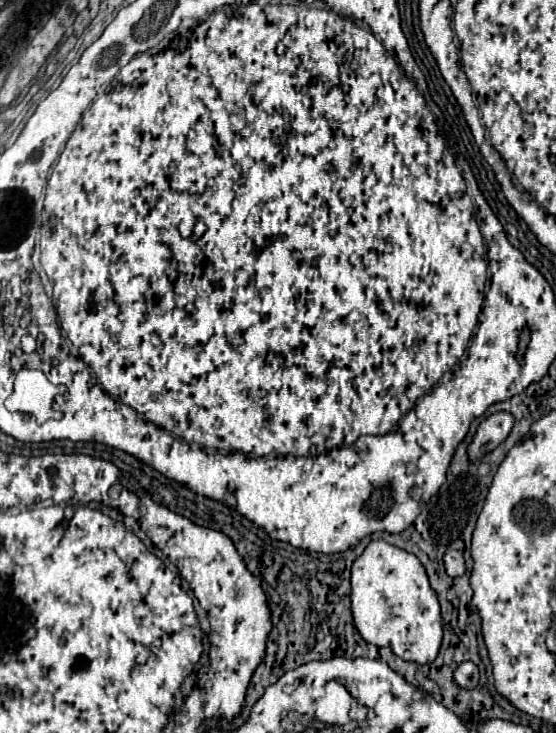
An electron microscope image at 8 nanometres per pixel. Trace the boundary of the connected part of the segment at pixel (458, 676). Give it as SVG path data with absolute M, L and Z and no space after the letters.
M463 662L455 670L455 682L461 688L475 688L479 682L479 668L473 662Z

